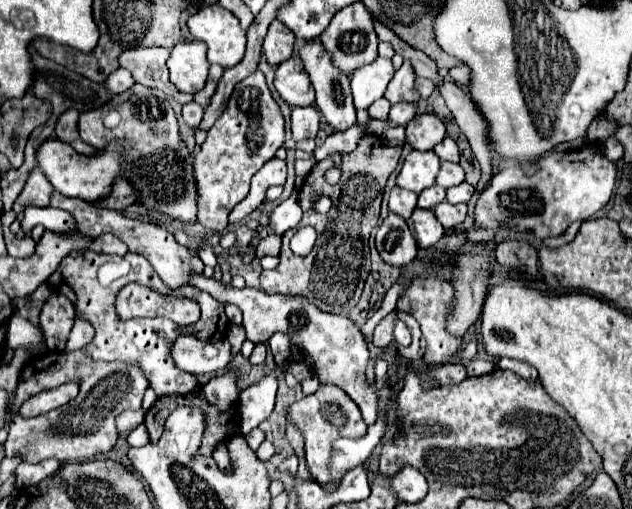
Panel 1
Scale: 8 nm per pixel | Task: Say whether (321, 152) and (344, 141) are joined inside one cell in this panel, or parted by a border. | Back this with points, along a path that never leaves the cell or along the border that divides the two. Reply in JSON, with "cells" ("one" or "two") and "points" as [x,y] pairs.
{"cells":"one","points":[[332,143]]}

